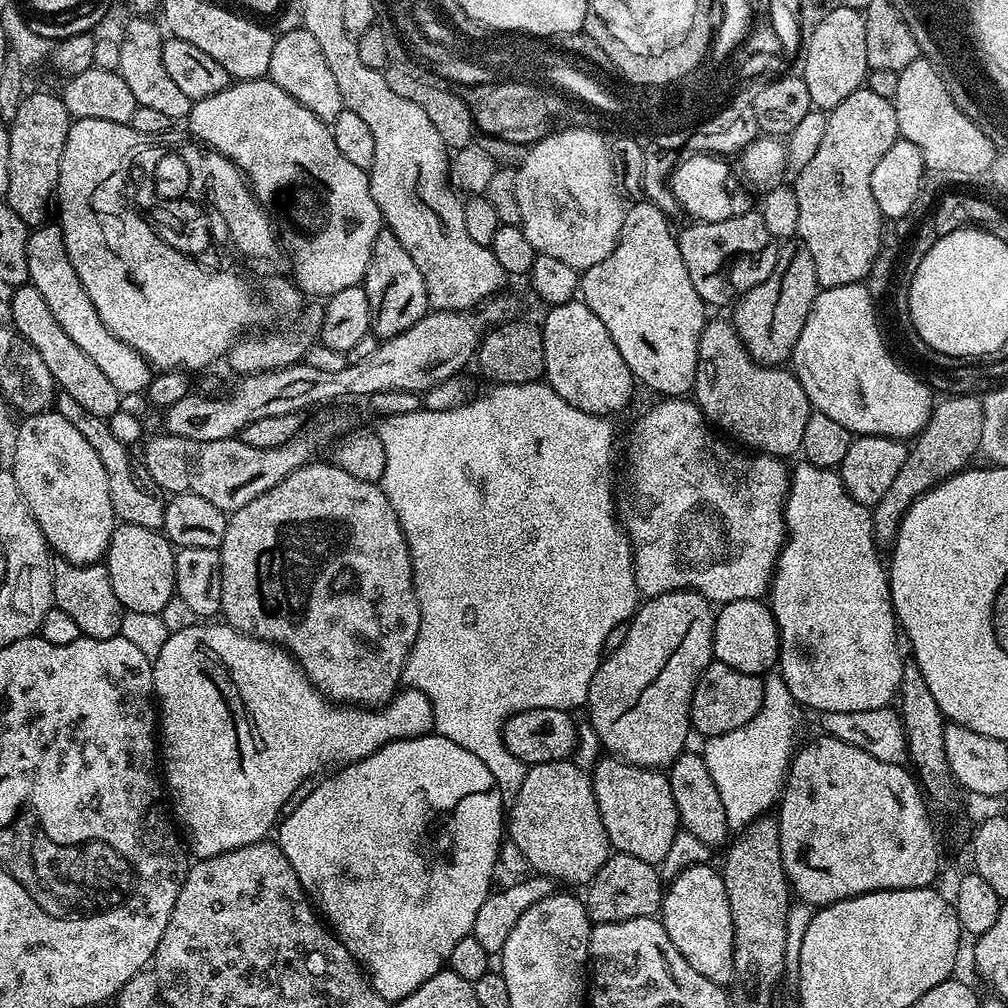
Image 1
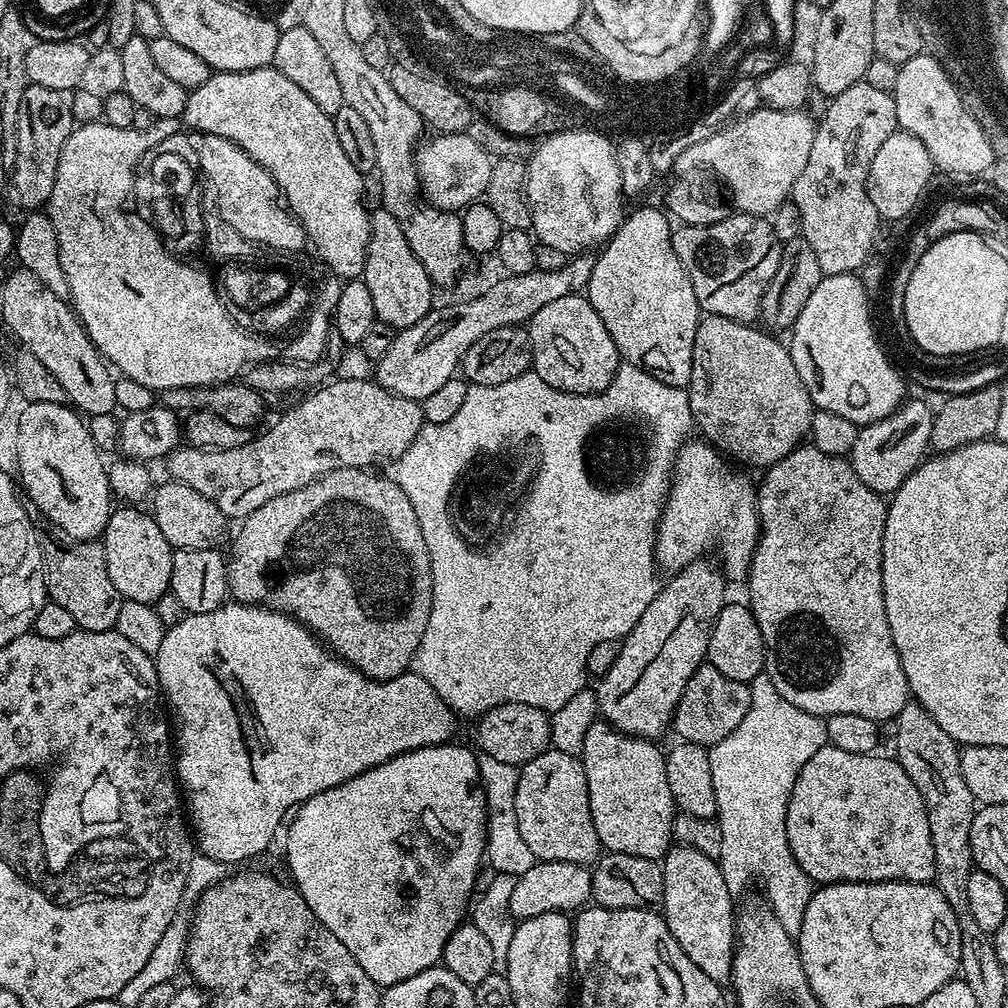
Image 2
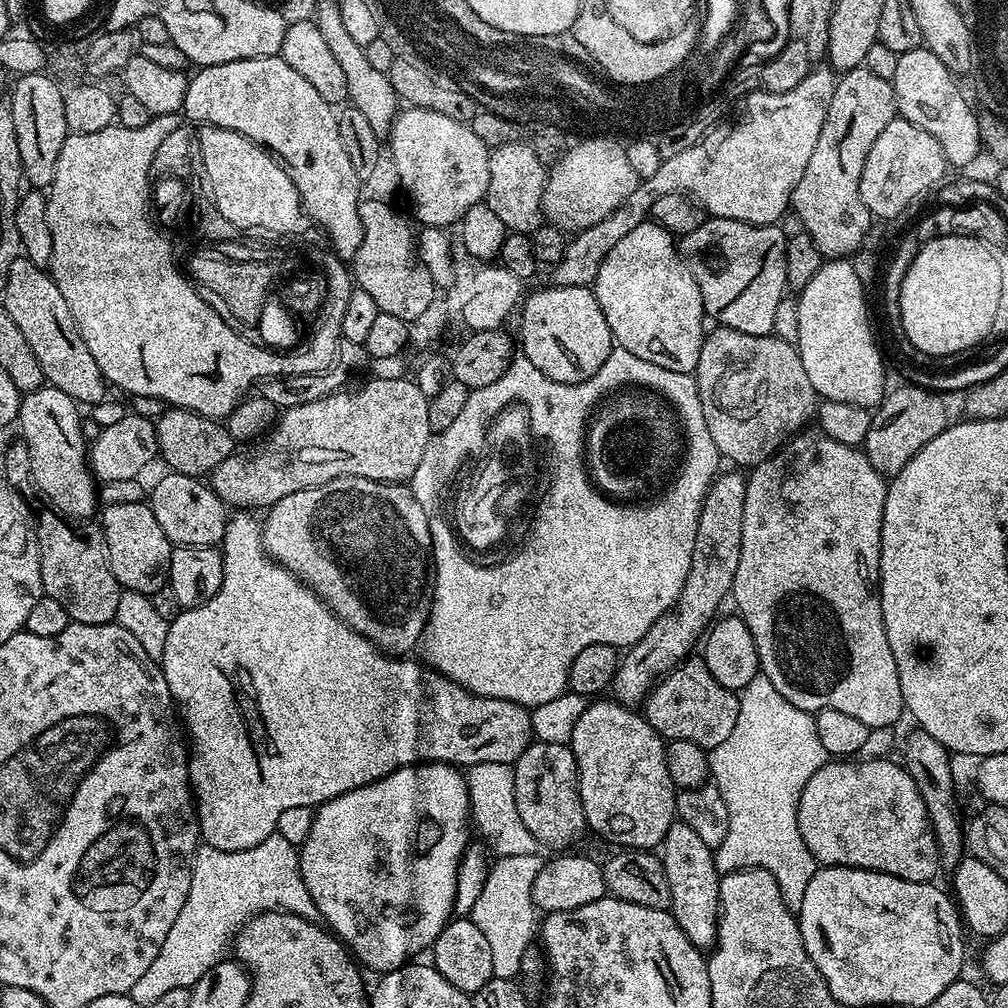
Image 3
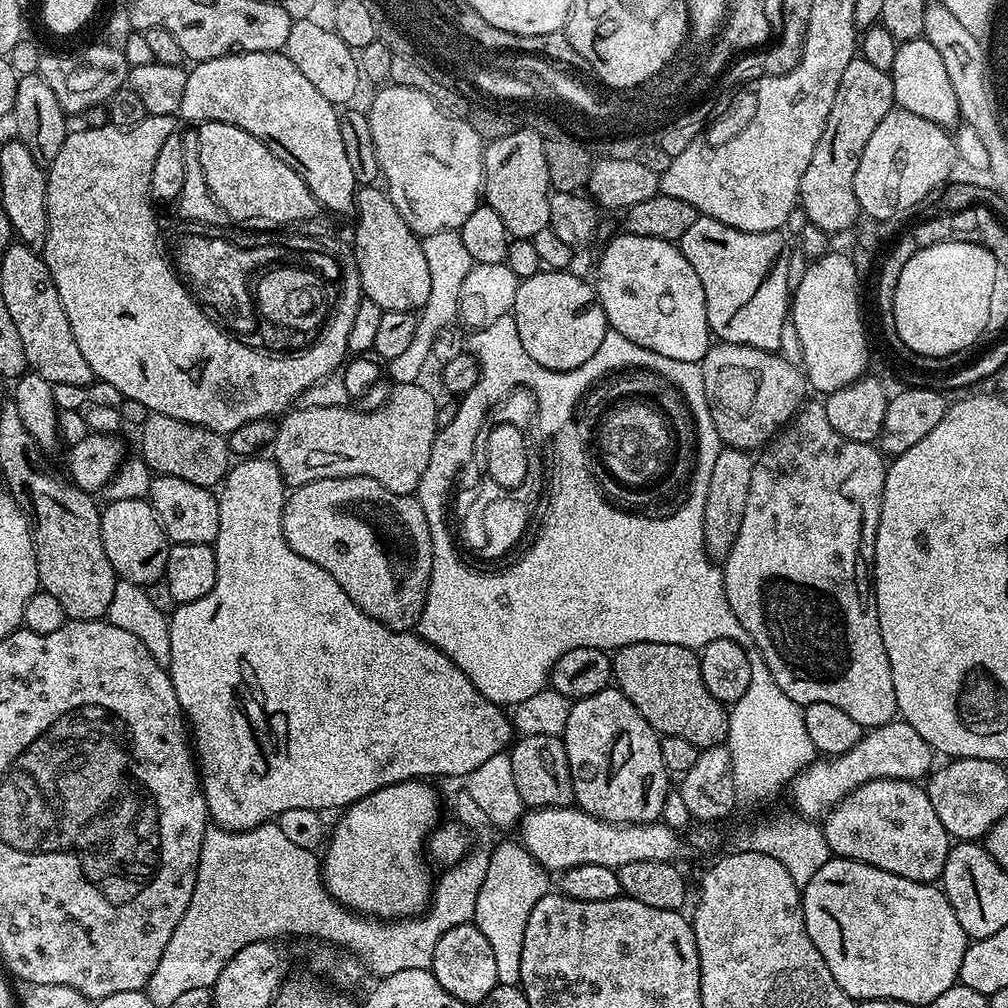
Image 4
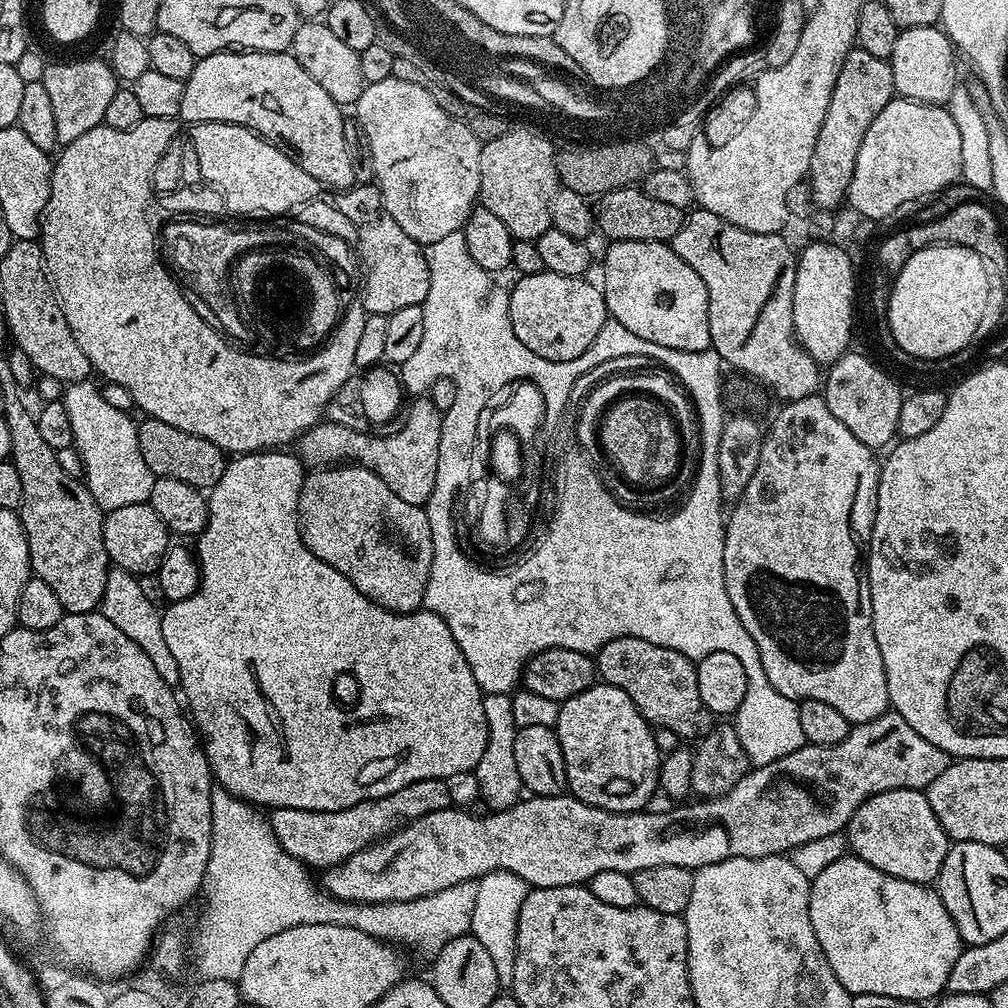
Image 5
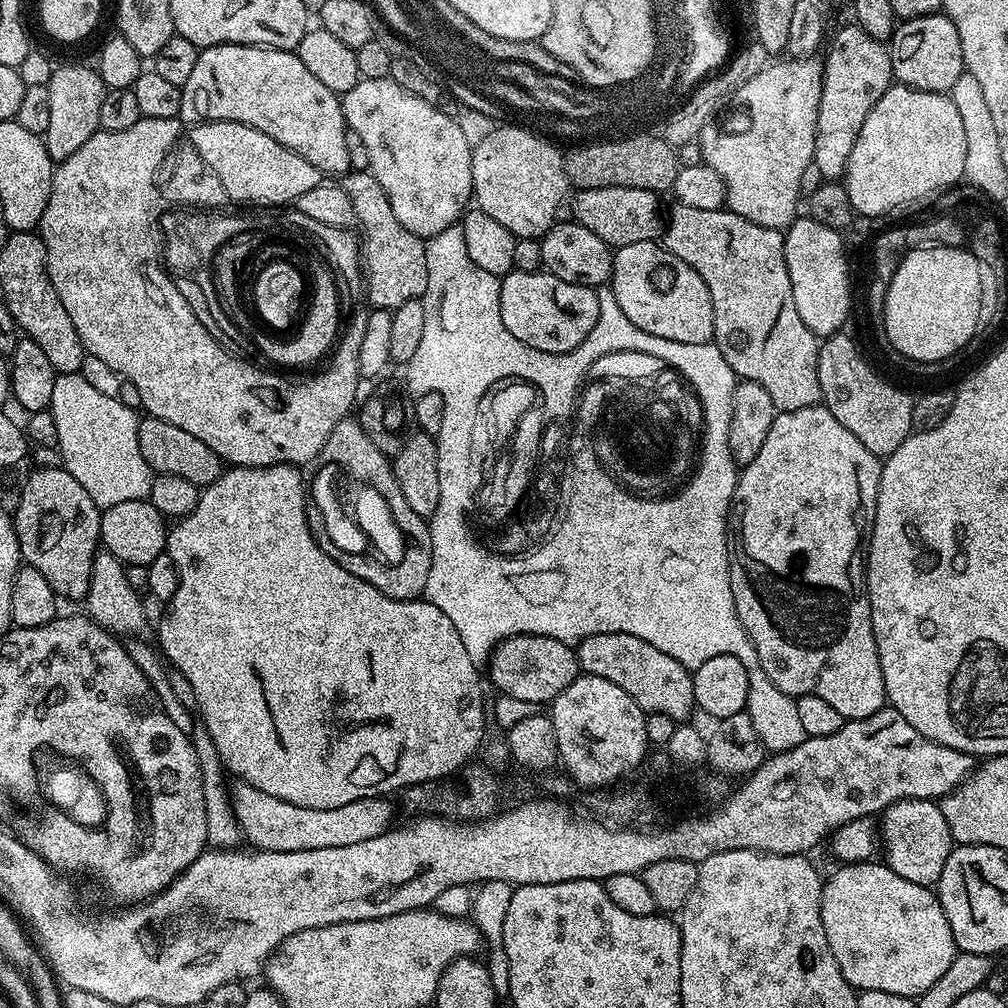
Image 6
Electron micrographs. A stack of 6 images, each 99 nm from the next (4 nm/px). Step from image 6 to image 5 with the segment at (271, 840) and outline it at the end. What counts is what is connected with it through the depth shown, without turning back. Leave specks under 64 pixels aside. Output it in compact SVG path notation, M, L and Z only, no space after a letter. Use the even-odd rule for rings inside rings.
M419 780L410 786L402 786L402 790L383 796L381 800L363 800L337 812L273 808L270 823L274 838L278 838L286 854L298 858L309 869L327 870L335 864L341 864L343 860L349 860L353 854L362 851L369 844L375 844L397 828L404 827L410 820L453 807L454 800L448 786L443 780Z

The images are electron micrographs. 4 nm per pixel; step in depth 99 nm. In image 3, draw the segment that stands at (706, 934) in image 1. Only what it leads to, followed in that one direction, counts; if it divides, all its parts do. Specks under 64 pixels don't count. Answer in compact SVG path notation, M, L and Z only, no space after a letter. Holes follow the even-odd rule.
M677 819L666 830L658 855L670 882L670 911L672 917L682 926L682 934L701 950L708 950L716 943L716 931L720 921L720 878L716 870L714 849L706 846L686 822Z

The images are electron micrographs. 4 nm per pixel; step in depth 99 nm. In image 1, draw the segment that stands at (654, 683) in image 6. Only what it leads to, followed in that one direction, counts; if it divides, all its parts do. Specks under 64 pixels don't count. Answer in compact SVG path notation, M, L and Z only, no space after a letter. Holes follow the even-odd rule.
M713 659L694 686L690 706L691 727L695 731L697 728L704 738L738 730L738 726L746 726L746 722L758 714L763 697L764 681L761 677L742 674L742 670L734 670L734 666L726 666L720 660Z

